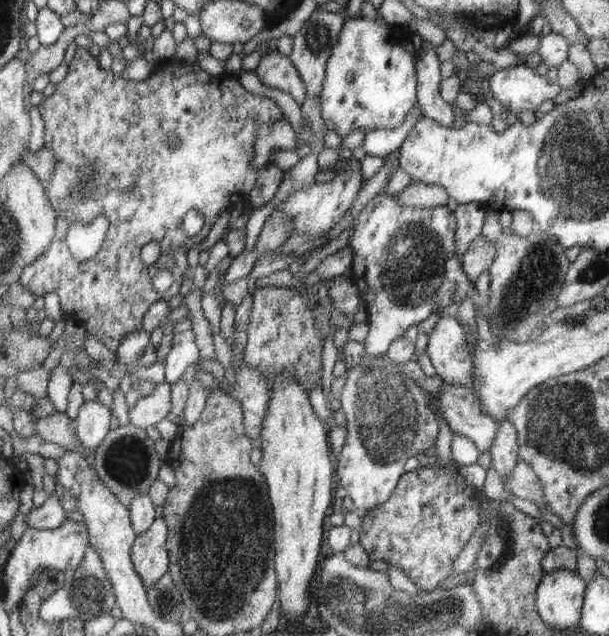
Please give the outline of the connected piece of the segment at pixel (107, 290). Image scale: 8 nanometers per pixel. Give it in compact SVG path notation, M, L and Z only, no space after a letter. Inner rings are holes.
M78 47L75 52L75 57L68 63L67 75L63 80L56 84L55 92L50 97L44 97L37 106L42 118L44 120L44 146L49 146L53 150L53 179L47 188L47 194L51 200L52 208L56 211L56 236L53 239L53 244L49 246L48 251L40 256L40 259L35 263L28 264L24 269L23 275L20 277L19 283L27 288L33 295L44 297L45 294L54 293L59 296L59 301L62 311L74 319L77 324L81 324L88 335L95 336L97 340L101 340L104 346L110 351L116 352L121 344L121 340L127 335L142 329L142 321L147 313L147 310L155 303L161 300L169 301L180 293L181 276L185 270L173 270L175 268L176 254L181 254L185 258L187 250L193 249L199 245L213 226L213 223L219 218L223 218L223 211L229 209L233 202L240 202L249 204L249 192L257 180L257 172L249 166L251 158L253 158L253 142L257 140L257 130L261 126L271 126L279 120L286 118L283 115L281 108L271 98L252 94L247 91L241 83L239 78L221 74L220 76L212 75L203 70L197 62L187 63L185 60L177 59L176 57L170 59L162 59L156 62L154 71L142 81L135 81L123 76L115 76L112 70L103 70L97 64L98 58L93 58L87 50ZM175 140L181 140L181 146L175 148ZM189 210L199 210L203 214L205 224L200 232L194 236L189 236L183 230L183 218ZM100 216L107 216L109 219L109 228L99 253L95 258L87 260L85 263L78 262L72 257L66 244L66 234L71 224L75 222L91 222ZM150 242L157 242L161 246L161 256L150 266L145 266L141 261L140 255L142 248ZM159 269L167 269L173 275L175 281L171 288L167 290L166 294L158 294L153 287L153 278Z

